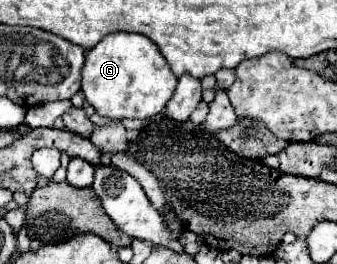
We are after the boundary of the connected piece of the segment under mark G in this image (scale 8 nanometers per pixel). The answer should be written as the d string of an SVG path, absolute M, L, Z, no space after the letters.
M113 32L107 34L85 56L81 90L87 102L103 118L151 118L163 112L177 88L177 76L171 72L159 48L141 34Z

